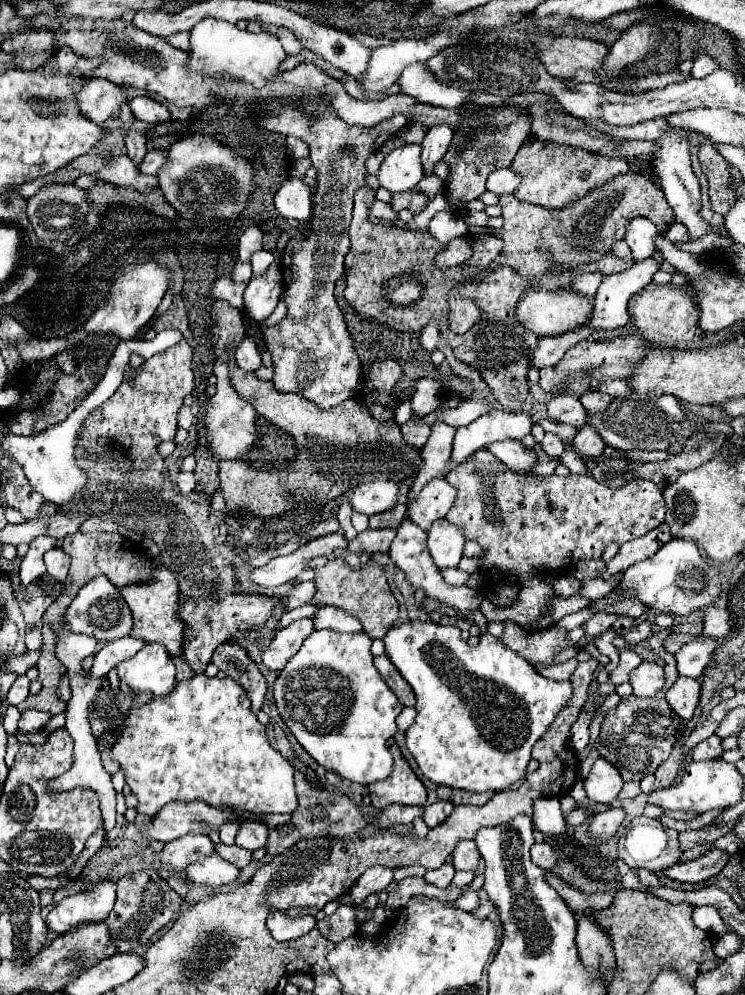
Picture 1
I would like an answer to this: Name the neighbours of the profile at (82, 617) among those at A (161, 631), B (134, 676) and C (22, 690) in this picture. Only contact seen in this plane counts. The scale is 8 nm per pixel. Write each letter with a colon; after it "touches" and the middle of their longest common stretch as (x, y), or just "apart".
A: touches (128, 608)
B: apart
C: apart

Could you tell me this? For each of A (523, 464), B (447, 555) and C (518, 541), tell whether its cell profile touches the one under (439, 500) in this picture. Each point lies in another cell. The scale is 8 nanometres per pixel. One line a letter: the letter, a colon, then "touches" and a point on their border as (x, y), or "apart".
A: apart
B: touches (434, 521)
C: touches (456, 495)

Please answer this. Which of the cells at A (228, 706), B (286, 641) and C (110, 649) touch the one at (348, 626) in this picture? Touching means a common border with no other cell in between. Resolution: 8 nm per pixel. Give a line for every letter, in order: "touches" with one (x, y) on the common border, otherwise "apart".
A: apart
B: touches (313, 623)
C: apart

